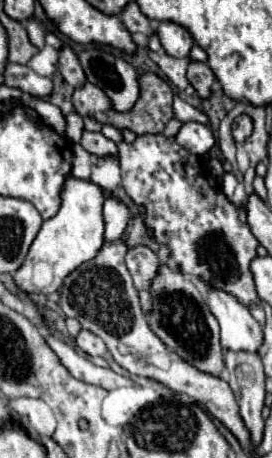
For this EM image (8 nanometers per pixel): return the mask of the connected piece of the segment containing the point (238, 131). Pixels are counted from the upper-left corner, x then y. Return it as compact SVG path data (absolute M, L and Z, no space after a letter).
M249 116L235 118L235 122L233 122L233 140L237 144L243 144L251 136L251 132L253 132L253 122L251 122Z

